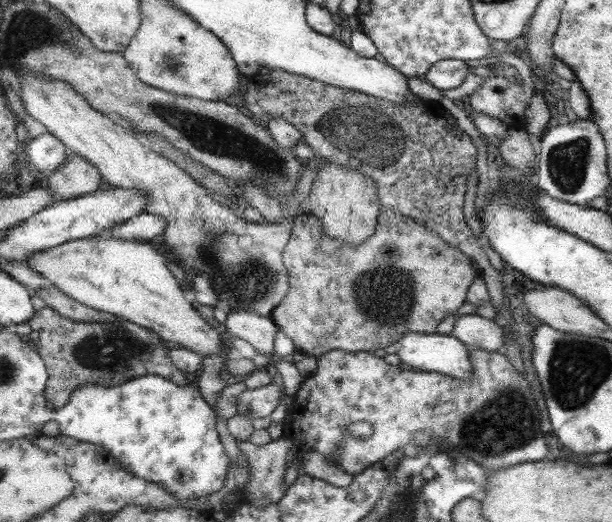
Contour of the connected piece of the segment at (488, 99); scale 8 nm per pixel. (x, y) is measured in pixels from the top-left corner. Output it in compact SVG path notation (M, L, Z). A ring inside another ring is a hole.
M494 74L485 79L485 83L479 85L477 90L473 91L471 96L469 96L469 104L472 111L498 118L501 122L507 124L509 129L519 130L526 125L525 111L530 106L530 100L530 93L524 85L518 85L503 76L496 77Z

